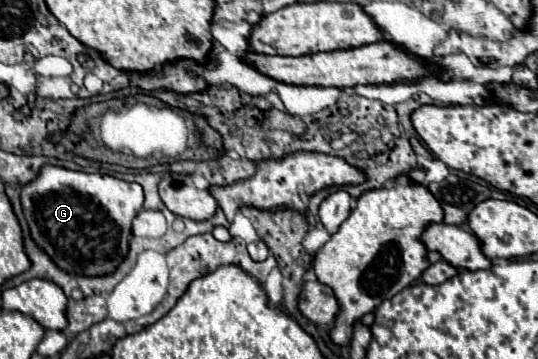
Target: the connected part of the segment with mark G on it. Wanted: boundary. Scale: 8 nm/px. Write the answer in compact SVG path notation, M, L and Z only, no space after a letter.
M44 164L38 176L20 190L20 200L32 240L52 258L52 262L56 262L56 266L60 266L60 270L74 276L104 276L112 274L128 256L132 220L144 204L144 194L142 186L136 182L126 182L108 174L86 174Z

